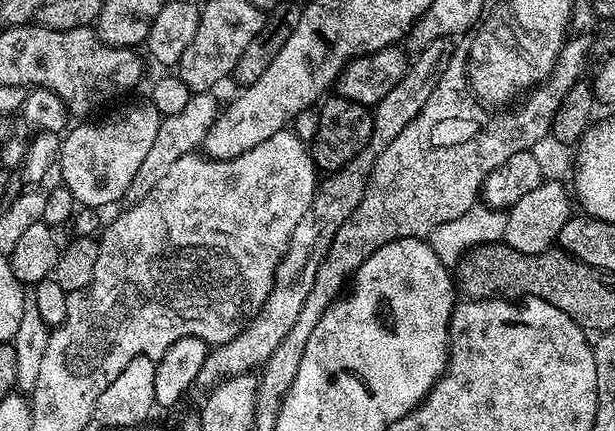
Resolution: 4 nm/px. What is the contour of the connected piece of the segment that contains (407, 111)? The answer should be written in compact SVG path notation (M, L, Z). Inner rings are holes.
M444 38L429 42L424 48L418 49L414 53L416 56L408 63L407 72L401 78L401 82L397 82L397 86L393 86L393 90L389 90L389 94L385 94L385 98L381 98L381 102L374 105L371 117L373 134L365 150L361 150L357 158L341 166L341 170L324 175L319 189L312 196L310 193L301 214L301 222L293 226L293 234L289 238L285 254L279 260L275 281L269 290L269 298L265 298L261 310L247 323L240 336L208 351L205 366L201 366L201 374L197 381L200 389L203 387L204 390L210 390L228 376L242 376L252 370L262 369L273 350L281 346L281 338L289 334L293 322L297 322L297 314L301 314L301 306L305 306L305 298L309 298L309 290L313 290L313 278L317 278L317 270L329 246L333 246L337 230L341 230L341 226L345 226L345 218L349 218L349 214L357 210L357 202L361 202L365 194L365 186L369 182L377 158L381 158L385 146L389 146L389 142L393 142L393 138L397 138L397 134L401 134L401 130L405 130L405 126L409 126L409 122L417 118L417 114L421 114L425 102L429 102L429 94L433 94L449 62L452 47L452 41Z

